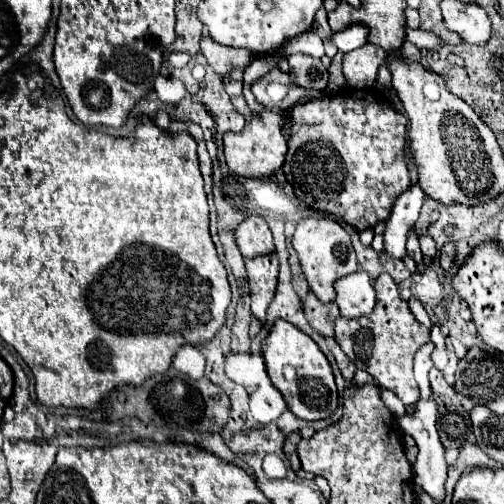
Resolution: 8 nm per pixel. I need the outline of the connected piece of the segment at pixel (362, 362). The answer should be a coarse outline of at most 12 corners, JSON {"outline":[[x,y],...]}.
{"outline":[[390,275],[374,281],[374,311],[336,319],[334,339],[358,369],[404,405],[430,329]]}

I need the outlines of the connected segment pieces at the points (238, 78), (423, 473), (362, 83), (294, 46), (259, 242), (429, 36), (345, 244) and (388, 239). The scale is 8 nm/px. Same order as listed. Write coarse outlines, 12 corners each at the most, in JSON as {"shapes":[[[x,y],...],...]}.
{"shapes":[[[242,69],[224,77],[224,89],[230,97],[242,95]],[[434,399],[397,422],[420,449],[414,483],[444,499],[444,461]],[[364,45],[344,55],[350,89],[376,81],[386,51]],[[314,29],[290,39],[282,47],[284,55],[306,53],[324,55],[322,39]],[[262,217],[236,229],[244,259],[274,253],[272,233]],[[406,27],[406,41],[418,49],[446,45],[434,33]],[[304,217],[292,245],[310,291],[336,299],[334,281],[356,273],[344,227]],[[422,189],[396,199],[384,229],[388,255],[406,257],[406,239],[420,217]]]}

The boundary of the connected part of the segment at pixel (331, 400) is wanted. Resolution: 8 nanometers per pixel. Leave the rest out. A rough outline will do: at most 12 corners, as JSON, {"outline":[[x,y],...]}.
{"outline":[[278,319],[262,345],[268,377],[304,421],[338,409],[318,345]]}

